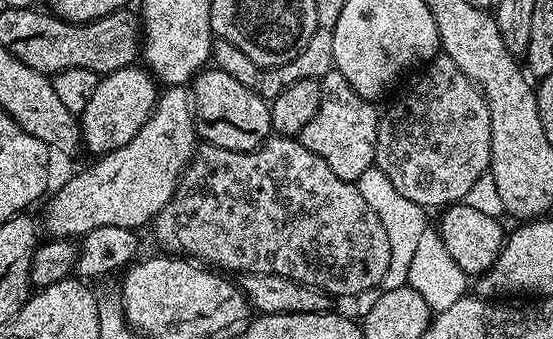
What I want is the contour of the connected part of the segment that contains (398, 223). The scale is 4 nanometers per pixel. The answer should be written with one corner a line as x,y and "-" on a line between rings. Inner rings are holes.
376,165
368,168
355,184
360,195
375,211
380,222
383,223
384,230
387,231
388,243
391,246
391,263
388,264
388,271
381,280
380,288
384,291
395,291
408,284
409,265
416,252
418,240
423,231
429,227
429,221
425,217
426,208
400,195
399,191
392,186
391,181
387,179
387,175
384,175

